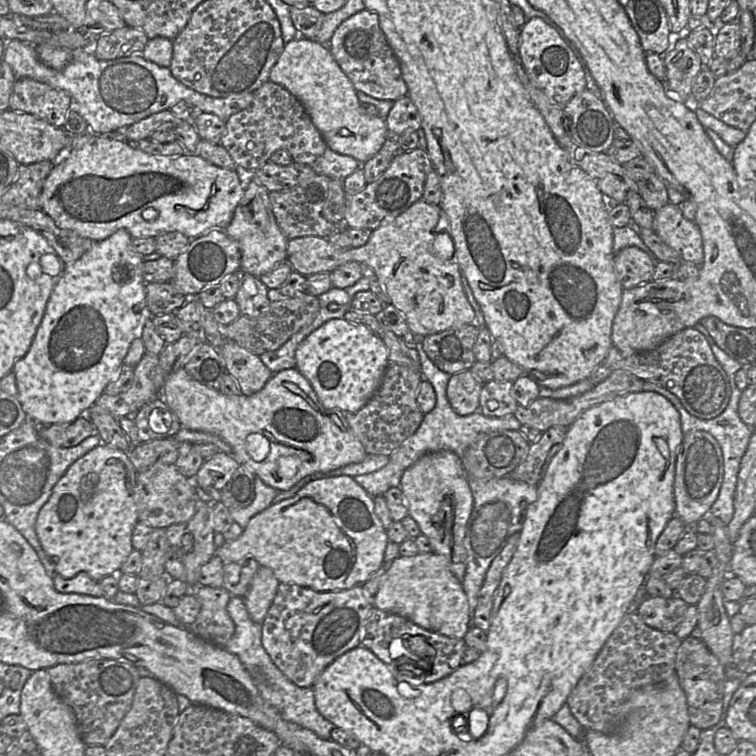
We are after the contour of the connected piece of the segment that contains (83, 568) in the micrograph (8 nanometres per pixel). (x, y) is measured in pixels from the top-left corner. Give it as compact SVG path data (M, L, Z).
M106 444L95 447L68 468L54 486L36 520L38 540L57 574L70 579L85 572L99 582L114 572L120 572L122 564L134 550L132 535L139 521L136 503L137 477L138 472L129 458L129 452Z

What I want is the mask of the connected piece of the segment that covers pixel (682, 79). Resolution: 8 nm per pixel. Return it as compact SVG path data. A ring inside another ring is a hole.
M680 38L675 45L669 47L664 57L664 64L666 68L666 95L674 101L684 103L691 95L692 83L695 77L703 68L698 55L688 46L686 38Z

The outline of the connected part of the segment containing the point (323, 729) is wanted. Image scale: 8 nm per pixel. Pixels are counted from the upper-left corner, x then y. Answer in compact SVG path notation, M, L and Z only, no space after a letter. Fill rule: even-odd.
M231 596L227 604L227 611L235 624L235 632L224 648L239 657L261 696L279 711L284 720L307 728L320 738L331 739L331 730L335 725L317 710L312 687L295 685L273 663L262 645L262 624L256 623L250 618L243 598Z

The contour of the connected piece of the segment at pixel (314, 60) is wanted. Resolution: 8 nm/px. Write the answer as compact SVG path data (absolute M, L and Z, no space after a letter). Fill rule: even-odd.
M297 36L285 44L270 71L269 80L284 86L303 104L331 150L351 156L363 164L382 148L388 133L385 119L371 116L361 108L357 90L327 44Z

